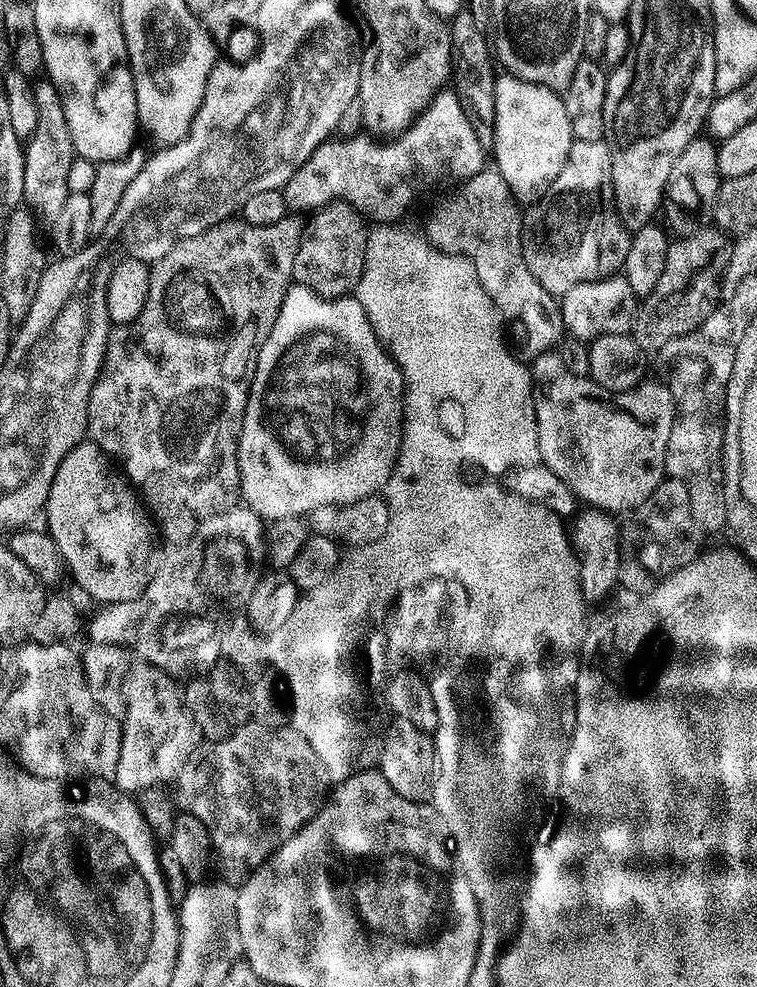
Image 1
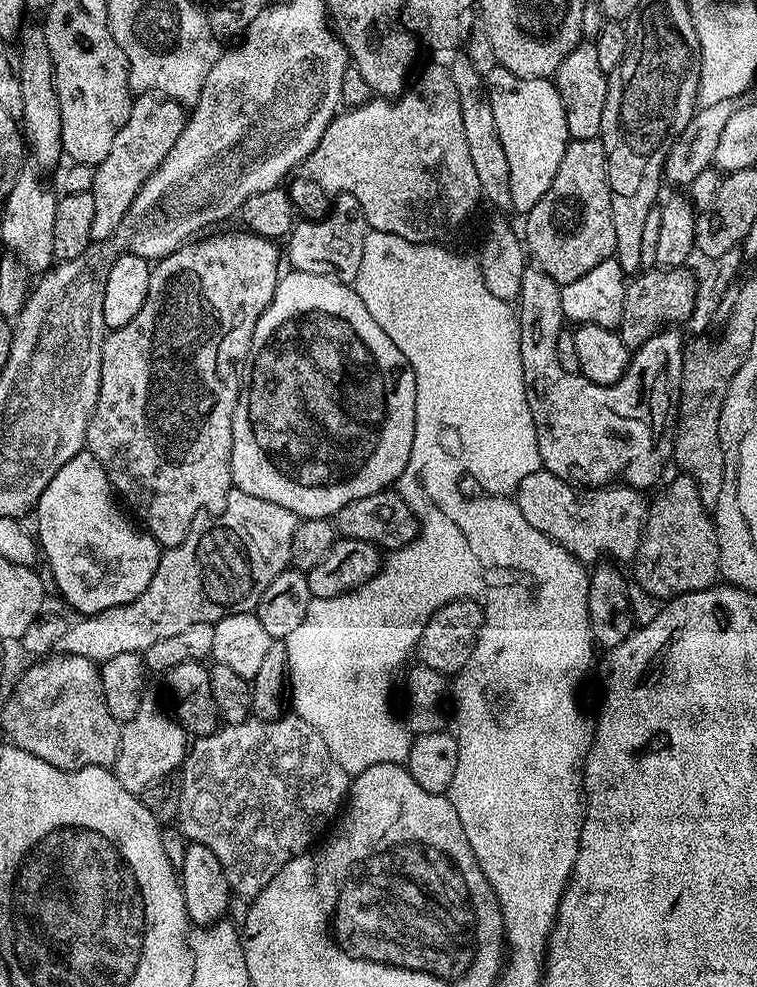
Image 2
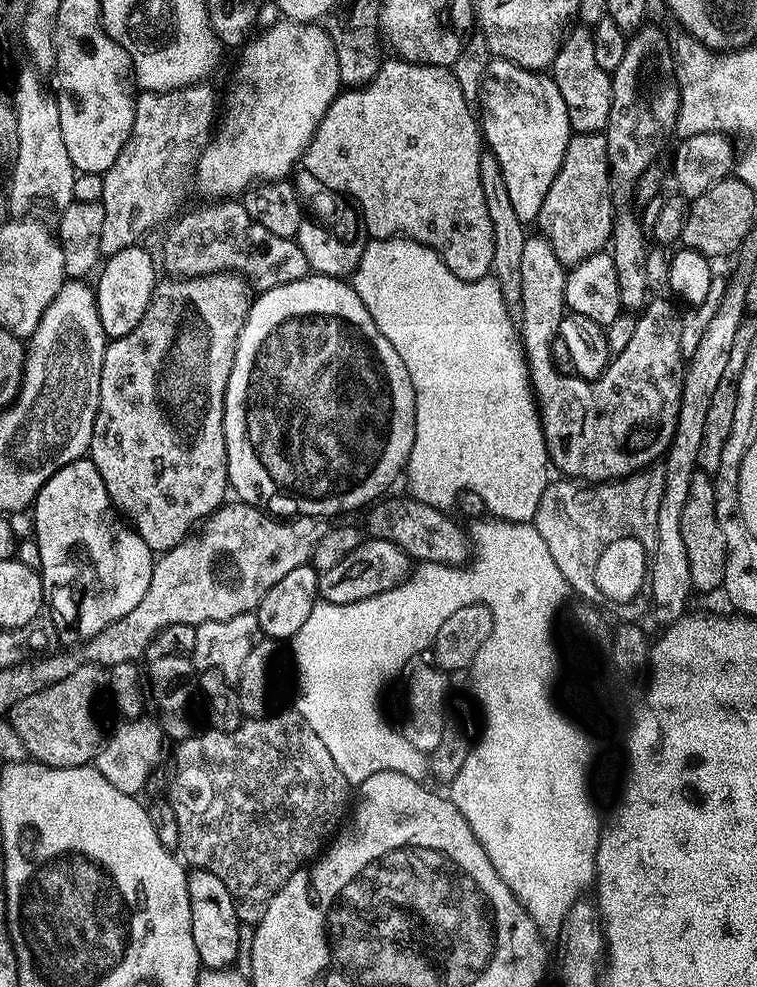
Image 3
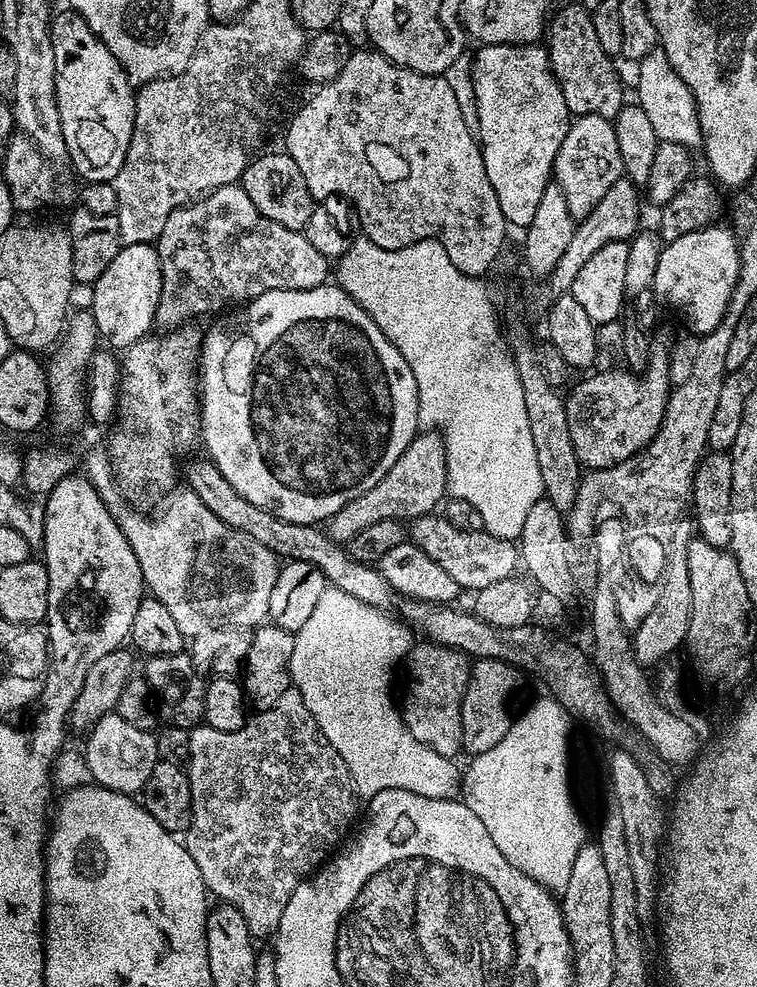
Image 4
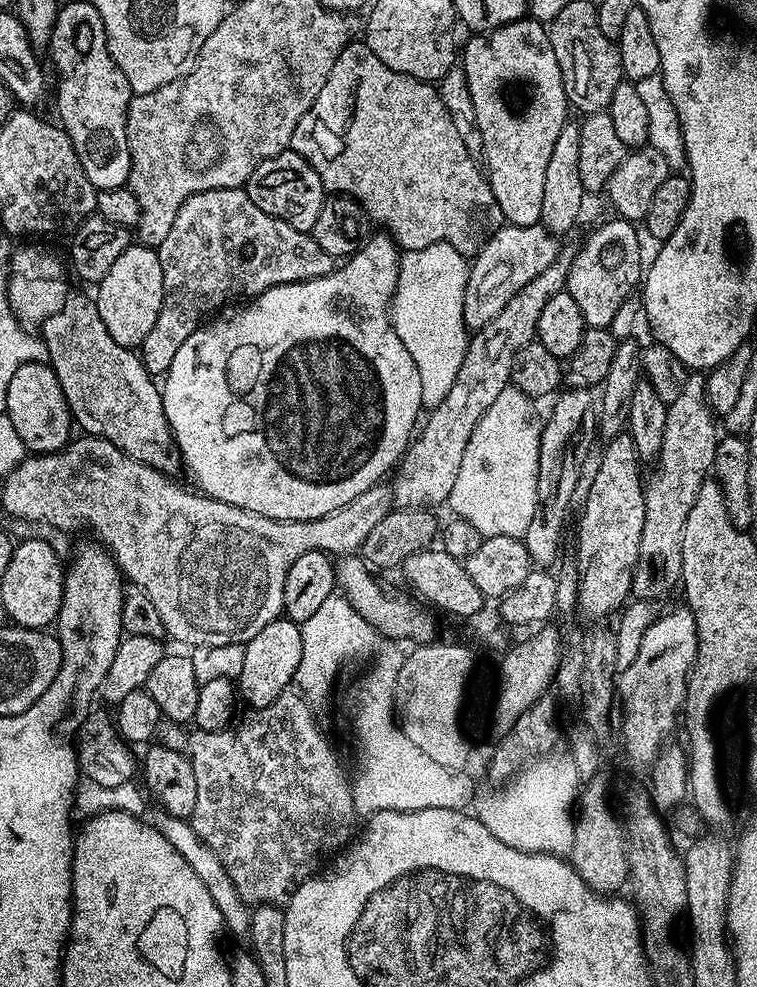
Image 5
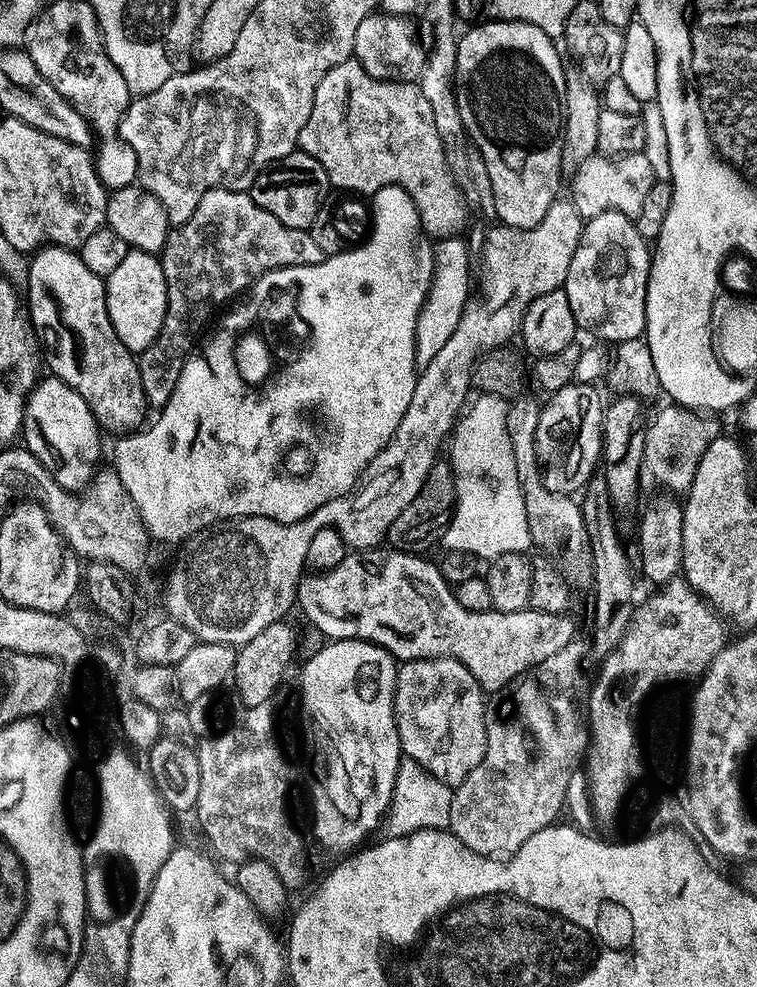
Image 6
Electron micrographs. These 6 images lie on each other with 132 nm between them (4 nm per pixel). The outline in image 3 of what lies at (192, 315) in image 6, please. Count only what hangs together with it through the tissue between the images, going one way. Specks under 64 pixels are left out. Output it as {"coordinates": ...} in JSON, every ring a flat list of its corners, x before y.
{"coordinates":[[216,198,208,203,212,204,204,204,193,212,185,211,171,225,173,228,164,240,164,264,162,260,163,271,165,268,169,277,235,274,261,293,310,275,306,254,302,254,295,239,278,238,278,234,270,234,266,226,258,226,239,199]]}

